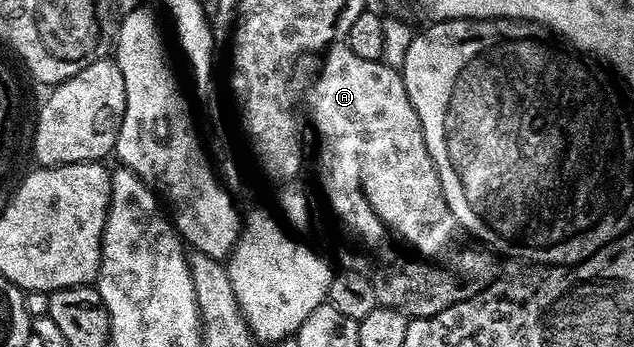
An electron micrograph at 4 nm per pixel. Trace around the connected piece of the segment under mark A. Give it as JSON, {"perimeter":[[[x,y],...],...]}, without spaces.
{"perimeter":[[[344,41],[337,42],[327,48],[323,52],[322,58],[324,60],[320,63],[320,72],[317,73],[316,80],[308,87],[306,115],[310,120],[311,130],[312,127],[316,130],[316,139],[320,142],[320,183],[324,186],[328,207],[332,210],[337,225],[340,226],[340,244],[336,247],[337,253],[340,254],[339,266],[350,271],[361,271],[372,282],[379,306],[401,308],[404,314],[409,317],[437,315],[442,309],[452,307],[456,303],[468,299],[471,295],[475,295],[481,284],[489,278],[488,266],[491,265],[492,259],[480,247],[471,247],[468,243],[456,243],[461,228],[442,193],[442,181],[438,177],[438,169],[426,149],[426,137],[422,133],[418,113],[414,109],[414,105],[410,105],[410,97],[406,93],[403,74],[397,68],[389,67],[379,59],[358,57]]]}

